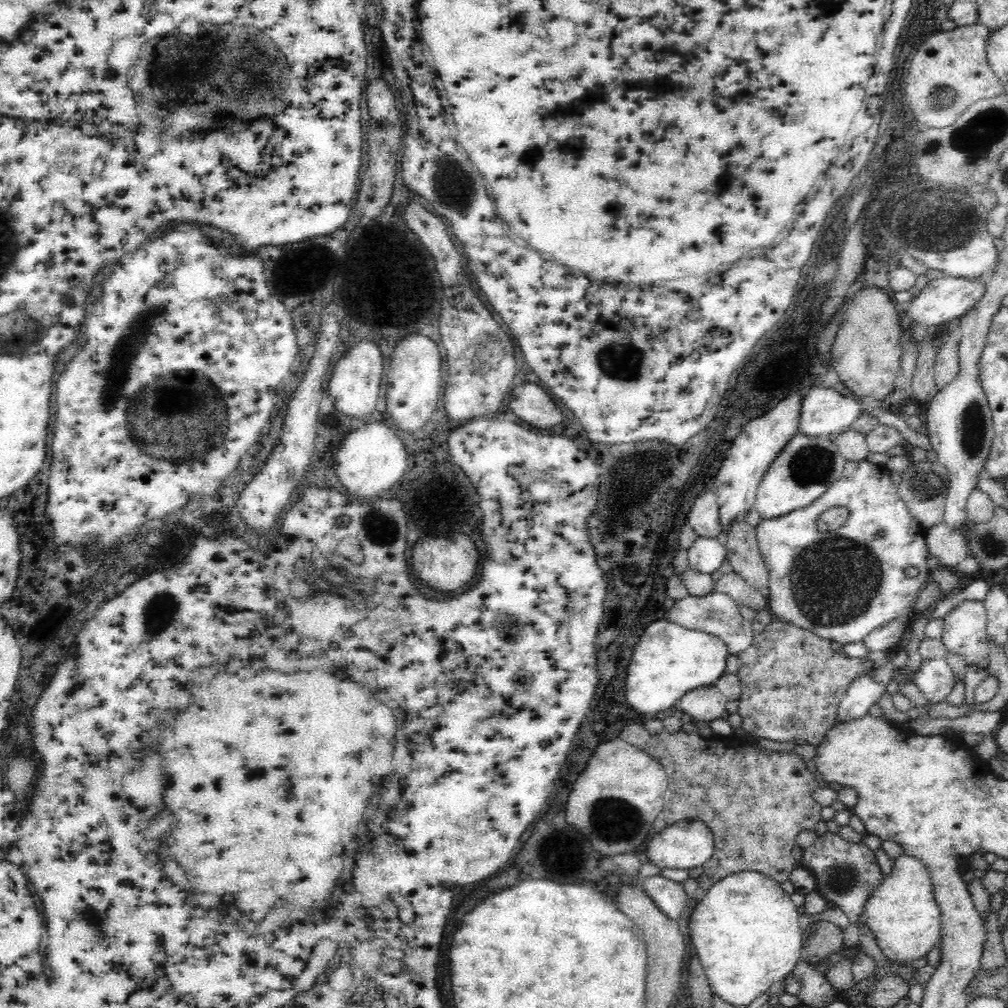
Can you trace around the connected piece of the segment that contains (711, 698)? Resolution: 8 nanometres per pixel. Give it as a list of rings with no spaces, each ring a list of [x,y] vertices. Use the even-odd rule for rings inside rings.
[[[703,686],[686,692],[678,702],[688,719],[709,723],[722,716],[729,700],[715,687]]]

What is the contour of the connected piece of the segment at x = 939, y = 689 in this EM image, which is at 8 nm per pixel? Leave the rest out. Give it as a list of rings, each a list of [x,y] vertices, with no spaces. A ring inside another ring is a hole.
[[[945,657],[924,659],[911,680],[918,685],[929,704],[936,704],[950,694],[954,684],[954,674]]]

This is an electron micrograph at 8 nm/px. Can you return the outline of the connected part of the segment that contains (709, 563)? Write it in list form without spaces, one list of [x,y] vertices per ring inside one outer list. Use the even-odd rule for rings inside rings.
[[[699,536],[688,549],[689,567],[700,574],[712,574],[727,558],[725,550],[722,539]]]

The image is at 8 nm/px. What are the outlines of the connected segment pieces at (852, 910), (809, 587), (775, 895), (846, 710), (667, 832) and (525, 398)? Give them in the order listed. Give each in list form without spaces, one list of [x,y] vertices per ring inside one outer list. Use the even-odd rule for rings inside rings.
[[[828,831],[803,849],[800,865],[810,870],[816,879],[816,888],[828,902],[841,909],[850,923],[858,923],[871,892],[882,882],[875,852],[864,842],[852,843]]]
[[[866,459],[861,462],[848,461],[845,465],[842,477],[836,480],[834,485],[826,488],[826,492],[822,495],[823,496],[820,496],[812,505],[802,509],[796,509],[785,516],[761,520],[761,522],[755,526],[759,549],[768,571],[770,596],[767,597],[767,609],[774,618],[813,632],[816,636],[824,640],[839,642],[842,645],[852,644],[852,642],[862,641],[862,638],[869,632],[872,632],[875,628],[881,627],[888,621],[898,617],[910,617],[913,613],[914,601],[920,593],[920,590],[924,588],[928,579],[930,579],[926,564],[929,552],[927,551],[927,544],[925,543],[925,531],[915,523],[906,504],[899,498],[897,487],[894,486],[891,480],[891,472],[886,467],[876,466],[876,464],[872,464],[872,462],[868,462]],[[833,507],[848,508],[849,518],[846,520],[846,523],[842,525],[842,528],[838,528],[838,530],[834,532],[834,536],[830,536],[828,532],[818,531],[816,524],[819,516]],[[910,566],[918,568],[920,572],[918,576],[906,576],[906,568],[910,568]]]
[[[753,870],[730,873],[718,880],[698,902],[690,918],[690,938],[696,957],[703,966],[713,995],[732,1006],[748,1006],[762,996],[777,981],[794,971],[803,950],[804,929],[798,922],[798,908],[793,904],[780,883]]]
[[[873,662],[872,670],[868,674],[862,674],[850,682],[846,694],[838,705],[836,722],[858,720],[858,718],[868,715],[870,706],[880,700],[886,686],[873,679],[873,671],[878,668],[880,666],[876,666]]]
[[[686,819],[653,832],[645,846],[645,858],[661,869],[666,867],[690,869],[705,864],[713,854],[714,843],[713,832],[704,821]]]
[[[524,382],[512,390],[510,408],[518,418],[536,428],[546,428],[562,422],[560,408],[552,402],[546,390],[534,382]]]

